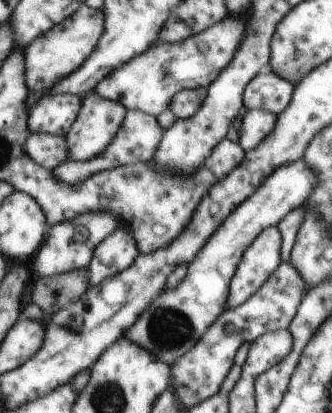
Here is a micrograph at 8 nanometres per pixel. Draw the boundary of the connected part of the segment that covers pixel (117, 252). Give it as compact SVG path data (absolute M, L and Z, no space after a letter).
M121 225L95 248L93 259L87 267L90 286L99 285L105 279L125 271L140 254L131 231Z

